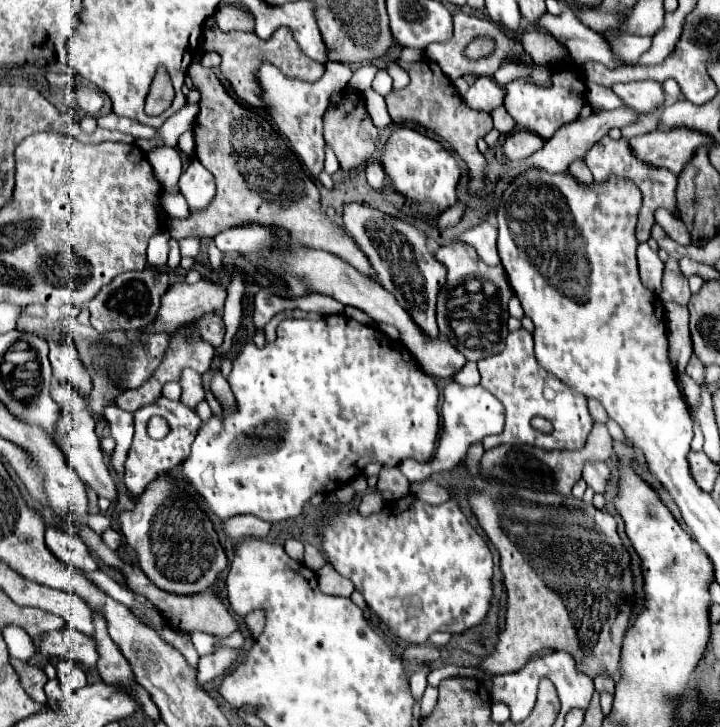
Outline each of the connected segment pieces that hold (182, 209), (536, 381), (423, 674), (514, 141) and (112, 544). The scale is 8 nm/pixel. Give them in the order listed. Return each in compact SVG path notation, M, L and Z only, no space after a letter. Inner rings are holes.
M163 193L161 195L161 205L163 205L163 209L167 211L169 217L183 219L183 217L189 215L189 207L187 207L181 193Z
M525 329L513 331L507 335L505 349L489 359L481 359L479 363L481 385L491 391L507 409L507 425L501 435L491 435L483 439L485 449L493 449L505 443L521 443L533 445L539 449L561 449L561 451L575 451L583 447L587 435L593 427L593 417L587 409L587 399L577 395L577 391L569 391L559 379L545 373L533 355L533 335ZM533 417L545 417L553 423L553 433L545 435L535 431L529 421Z
M427 663L427 665L421 665L421 667L411 675L409 683L411 683L411 693L413 693L415 701L421 701L425 689L427 689L427 675L431 673L431 669L433 669L433 665Z
M513 131L513 135L507 135L503 139L503 153L509 161L523 161L529 155L533 155L535 151L539 151L543 147L543 139L539 135L533 135L531 131Z
M115 529L103 531L101 539L103 539L103 543L105 543L109 549L113 549L113 551L117 551L117 549L121 547L121 535L119 535L119 531L115 531Z

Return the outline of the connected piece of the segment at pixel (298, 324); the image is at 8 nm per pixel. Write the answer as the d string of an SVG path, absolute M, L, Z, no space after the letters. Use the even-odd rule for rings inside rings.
M329 315L321 317L317 321L309 319L285 319L277 327L277 339L271 343L265 343L263 347L257 347L253 339L245 339L241 343L235 359L233 359L233 371L227 377L229 387L235 397L235 405L227 407L223 405L221 417L213 415L211 419L201 423L201 429L197 431L197 439L193 441L191 455L183 463L183 477L199 491L199 495L207 501L207 507L219 517L229 519L235 515L255 515L263 521L275 523L285 519L295 519L303 513L305 503L319 491L331 493L341 485L347 485L355 477L359 477L367 463L381 463L387 467L395 467L407 457L415 461L429 461L435 451L435 441L439 435L439 391L435 385L435 379L423 373L413 359L413 355L401 347L397 341L391 341L383 331L379 331L373 325L361 325L359 321L345 317L345 315Z

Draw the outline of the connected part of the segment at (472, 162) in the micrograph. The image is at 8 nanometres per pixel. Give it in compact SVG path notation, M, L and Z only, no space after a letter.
M423 57L423 59L413 61L413 63L401 61L399 65L411 77L411 87L409 89L413 89L413 91L409 91L409 95L419 95L419 99L407 99L405 103L405 88L400 92L392 91L388 94L385 97L385 102L393 122L409 123L411 121L411 123L421 125L425 129L431 129L433 133L437 133L439 137L443 137L453 147L453 151L467 163L469 173L473 177L471 185L469 185L469 193L471 195L477 195L481 191L481 187L483 187L483 177L485 177L483 175L483 169L487 167L487 159L477 149L477 139L479 137L485 137L493 129L491 115L469 109L461 101L461 97L457 95L453 83L445 77L445 73L431 59Z

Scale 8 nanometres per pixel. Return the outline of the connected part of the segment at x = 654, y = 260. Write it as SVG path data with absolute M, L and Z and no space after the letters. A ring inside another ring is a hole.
M639 243L637 261L639 261L641 281L655 295L659 295L661 293L661 279L663 279L663 261L659 259L659 255L647 243Z

